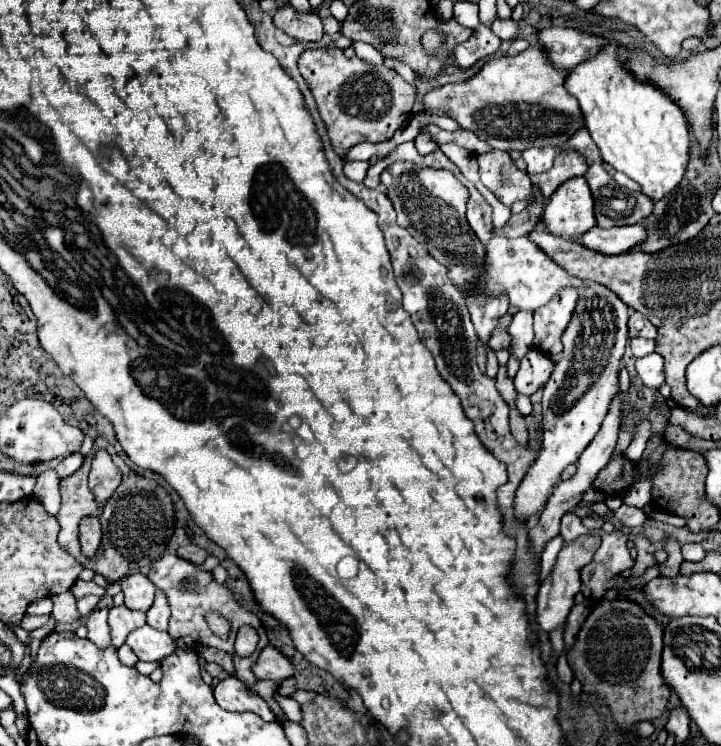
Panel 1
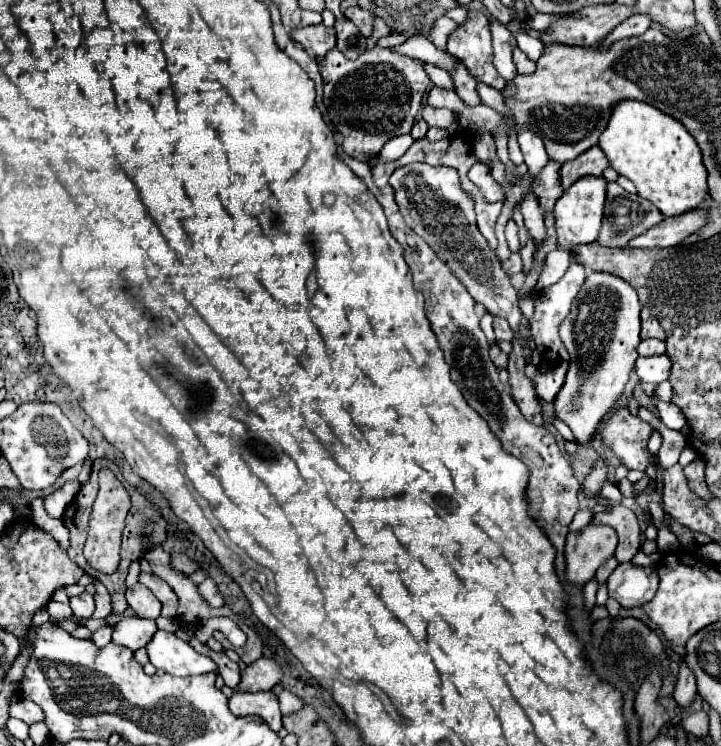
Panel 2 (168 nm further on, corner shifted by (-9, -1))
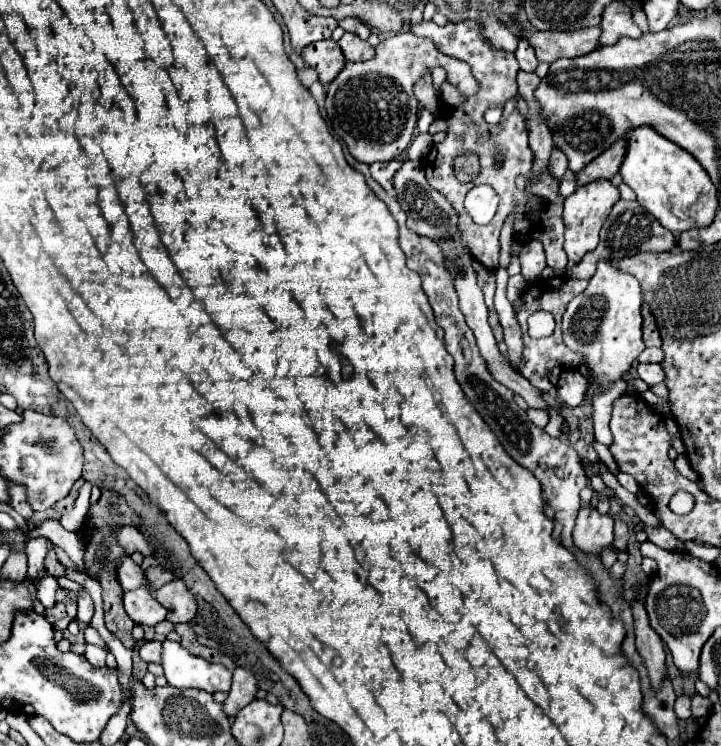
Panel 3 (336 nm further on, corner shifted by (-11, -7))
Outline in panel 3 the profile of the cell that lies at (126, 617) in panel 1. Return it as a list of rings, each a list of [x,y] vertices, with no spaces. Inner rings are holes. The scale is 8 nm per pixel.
[[[153,639],[153,641],[141,641],[139,645],[139,655],[143,661],[153,661],[153,663],[159,663],[159,653],[161,653],[161,641]]]

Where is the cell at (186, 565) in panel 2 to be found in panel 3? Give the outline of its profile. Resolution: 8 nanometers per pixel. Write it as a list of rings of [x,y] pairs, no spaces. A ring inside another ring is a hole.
[[[149,567],[149,569],[145,569],[145,575],[147,575],[147,579],[151,579],[151,585],[157,589],[157,587],[163,587],[165,583],[171,583],[173,579],[175,579],[175,573],[171,573],[169,569],[165,569],[165,567]]]

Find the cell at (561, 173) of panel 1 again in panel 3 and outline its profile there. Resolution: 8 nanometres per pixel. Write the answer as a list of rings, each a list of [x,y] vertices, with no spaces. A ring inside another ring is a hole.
[[[617,141],[607,151],[603,151],[595,161],[591,161],[587,167],[575,173],[577,185],[585,185],[595,179],[611,179],[617,173],[621,161],[623,161],[623,143]]]

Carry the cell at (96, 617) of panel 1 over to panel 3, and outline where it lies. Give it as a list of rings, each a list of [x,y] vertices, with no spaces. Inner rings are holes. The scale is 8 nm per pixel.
[[[87,643],[87,649],[85,649],[85,657],[89,659],[89,663],[93,663],[95,667],[101,667],[105,665],[105,657],[107,657],[107,649],[101,647],[101,645],[91,645]]]

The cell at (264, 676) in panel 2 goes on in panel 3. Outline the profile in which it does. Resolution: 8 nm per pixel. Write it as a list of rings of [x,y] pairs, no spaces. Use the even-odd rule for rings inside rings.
[[[237,667],[235,673],[233,673],[233,685],[231,685],[229,697],[223,703],[225,713],[229,717],[235,717],[239,709],[243,709],[247,703],[251,703],[255,699],[257,689],[259,689],[257,677],[251,671],[247,671],[243,667]]]

